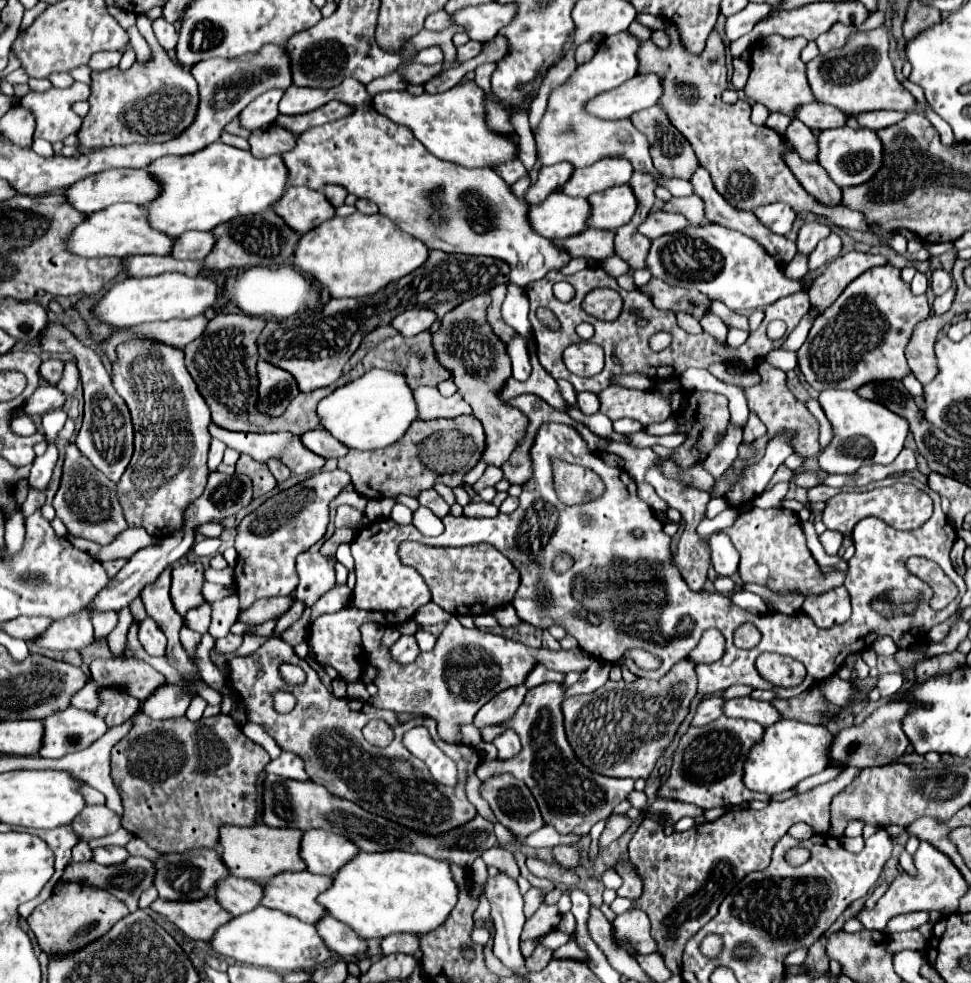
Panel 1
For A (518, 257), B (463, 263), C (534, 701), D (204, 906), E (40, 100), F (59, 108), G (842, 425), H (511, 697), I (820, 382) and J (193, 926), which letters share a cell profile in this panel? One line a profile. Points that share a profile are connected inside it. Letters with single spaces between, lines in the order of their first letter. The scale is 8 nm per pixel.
A
B
C
D J
E F
G
H
I

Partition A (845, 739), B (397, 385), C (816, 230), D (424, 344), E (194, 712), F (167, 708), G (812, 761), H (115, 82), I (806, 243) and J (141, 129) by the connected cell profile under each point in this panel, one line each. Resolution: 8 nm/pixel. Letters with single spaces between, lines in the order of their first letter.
A
B
C I
D
E
F
G
H J

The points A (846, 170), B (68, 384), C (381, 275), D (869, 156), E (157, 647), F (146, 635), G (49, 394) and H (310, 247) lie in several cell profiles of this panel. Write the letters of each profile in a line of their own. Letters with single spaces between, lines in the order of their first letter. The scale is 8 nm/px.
A D
B
C H
E F
G

